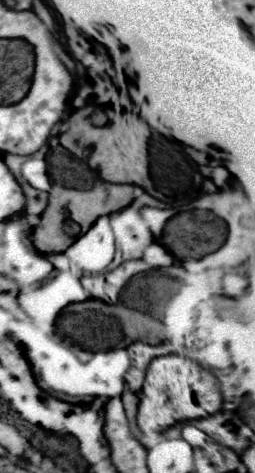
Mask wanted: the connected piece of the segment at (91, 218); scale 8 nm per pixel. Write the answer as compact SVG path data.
M98 182L94 184L90 190L68 190L62 186L52 186L50 190L50 200L48 200L48 208L44 210L44 214L40 216L40 224L34 228L32 232L32 242L36 246L38 252L42 254L50 254L50 242L60 244L56 248L66 250L72 242L74 236L70 234L70 230L64 230L64 222L70 218L80 226L78 234L84 234L92 228L92 224L104 216L104 214L112 214L112 212L120 212L126 206L130 206L134 200L134 186L130 184L110 184L110 182Z

